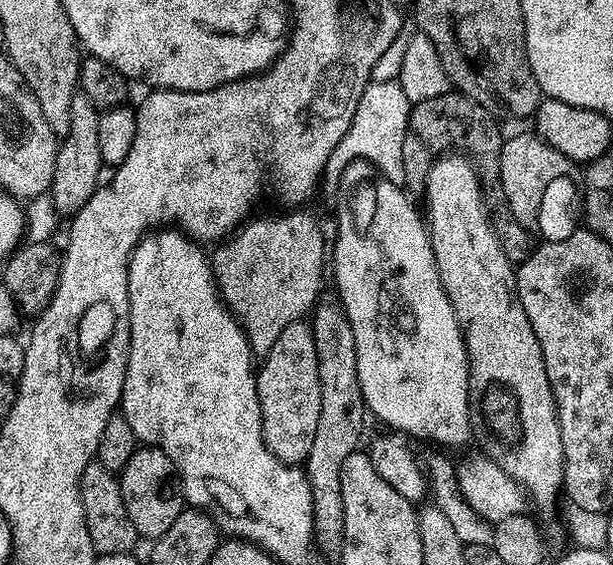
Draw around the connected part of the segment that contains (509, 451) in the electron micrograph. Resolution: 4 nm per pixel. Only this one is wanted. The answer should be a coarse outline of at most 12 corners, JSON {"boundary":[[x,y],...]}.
{"boundary":[[475,164],[424,182],[468,394],[548,517],[564,483],[542,347]]}

